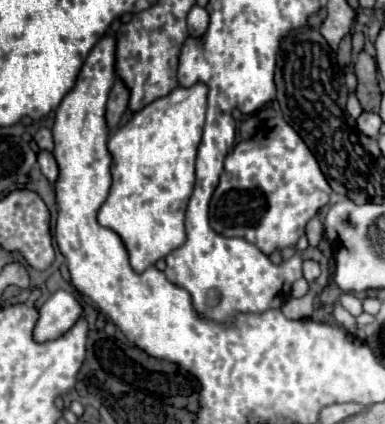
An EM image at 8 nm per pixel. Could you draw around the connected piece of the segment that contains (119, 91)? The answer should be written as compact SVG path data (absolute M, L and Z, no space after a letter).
M116 78L110 98L108 98L108 108L106 108L106 120L108 120L110 128L116 128L122 114L128 110L128 98L130 98L130 92L128 92L126 84L120 78Z

